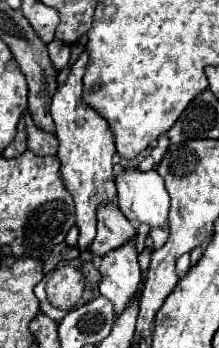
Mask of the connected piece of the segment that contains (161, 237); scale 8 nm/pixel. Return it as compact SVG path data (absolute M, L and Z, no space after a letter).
M156 227L156 229L152 229L152 231L150 231L150 237L152 237L152 241L154 241L154 247L156 247L156 249L158 249L158 247L162 247L162 245L166 243L168 235L170 235L170 229L168 229L168 227Z

